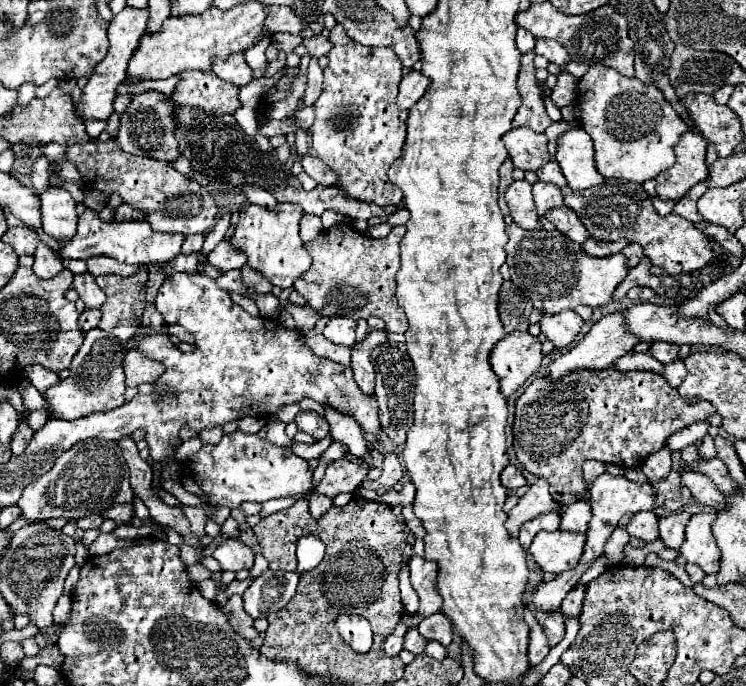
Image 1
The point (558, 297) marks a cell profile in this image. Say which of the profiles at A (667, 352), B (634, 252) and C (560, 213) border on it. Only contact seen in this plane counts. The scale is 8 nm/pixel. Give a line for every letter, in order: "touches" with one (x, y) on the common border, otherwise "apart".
A: apart
B: touches (626, 259)
C: touches (567, 236)

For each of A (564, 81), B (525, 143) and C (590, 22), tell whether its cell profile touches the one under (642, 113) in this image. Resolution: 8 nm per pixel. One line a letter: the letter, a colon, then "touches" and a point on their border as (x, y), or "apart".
A: touches (577, 90)
B: apart
C: touches (612, 68)

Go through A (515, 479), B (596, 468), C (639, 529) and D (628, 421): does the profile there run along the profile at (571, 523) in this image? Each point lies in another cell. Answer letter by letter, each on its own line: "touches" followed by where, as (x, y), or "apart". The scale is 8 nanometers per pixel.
A: apart
B: apart
C: apart
D: touches (572, 503)

